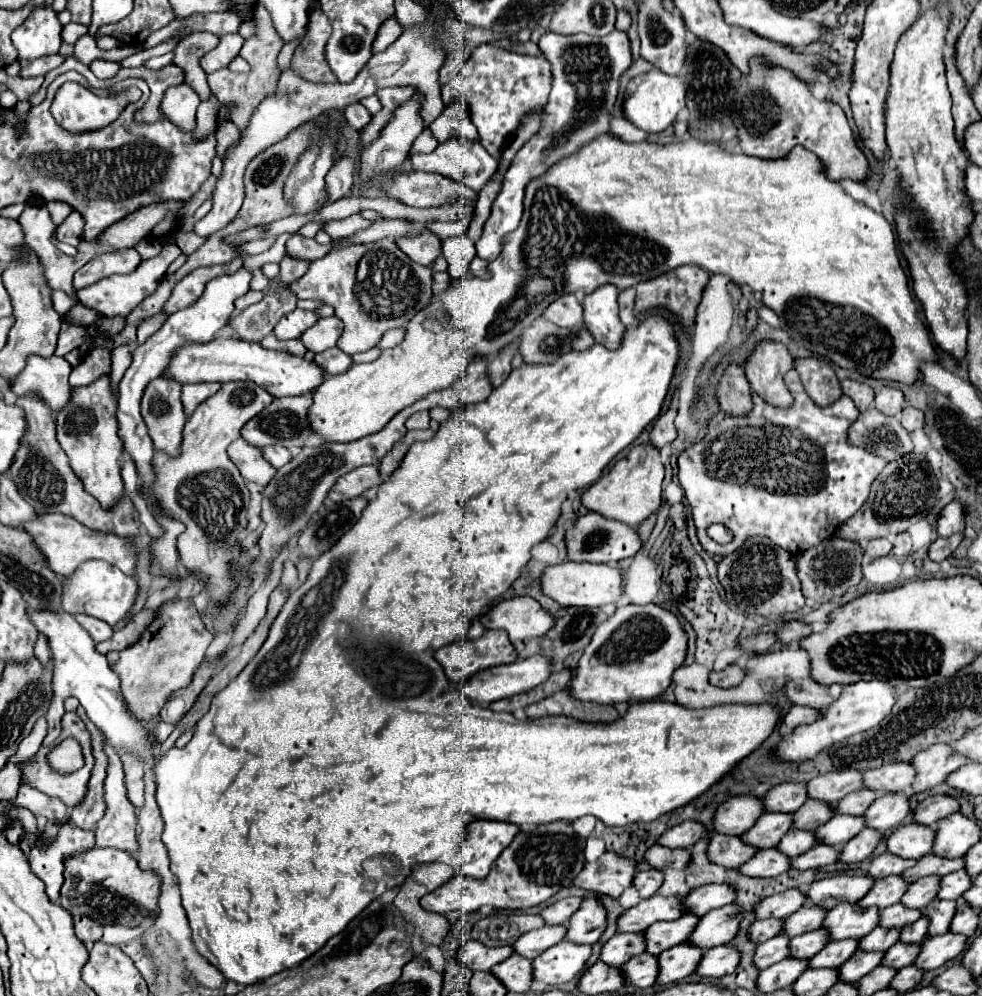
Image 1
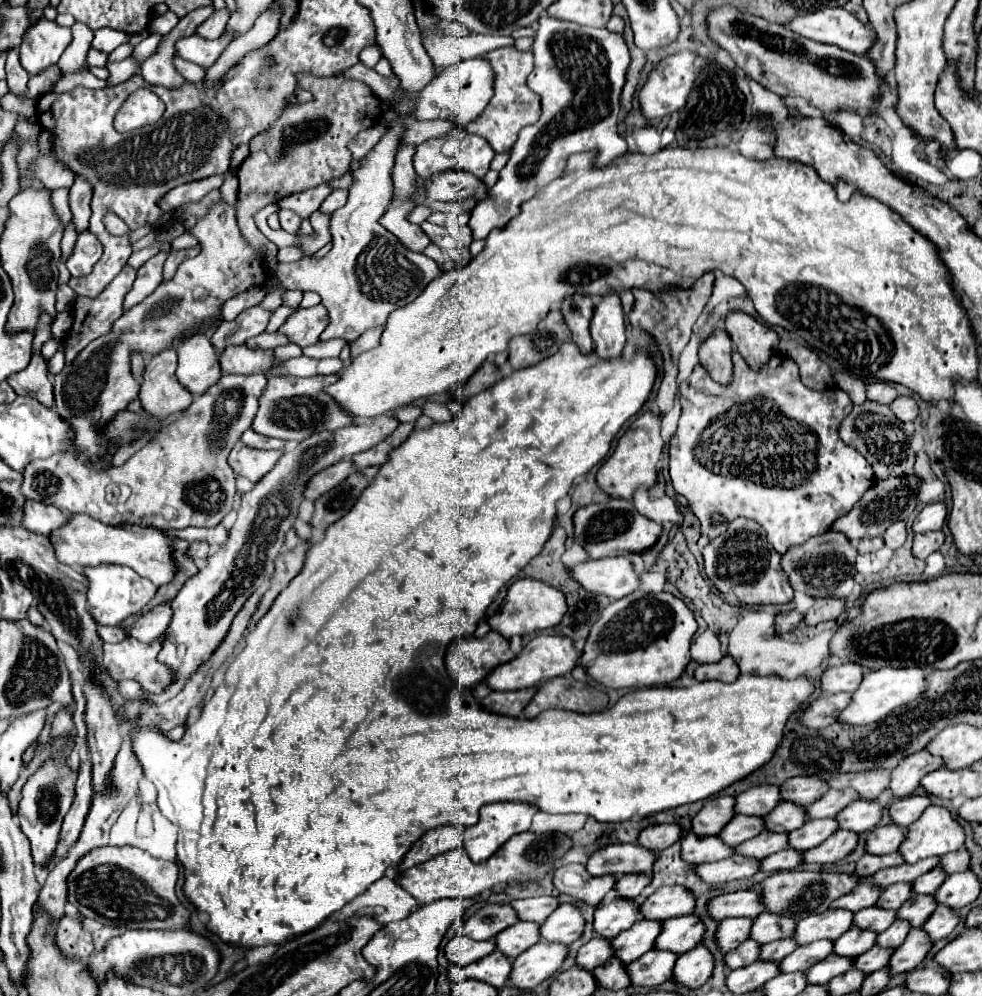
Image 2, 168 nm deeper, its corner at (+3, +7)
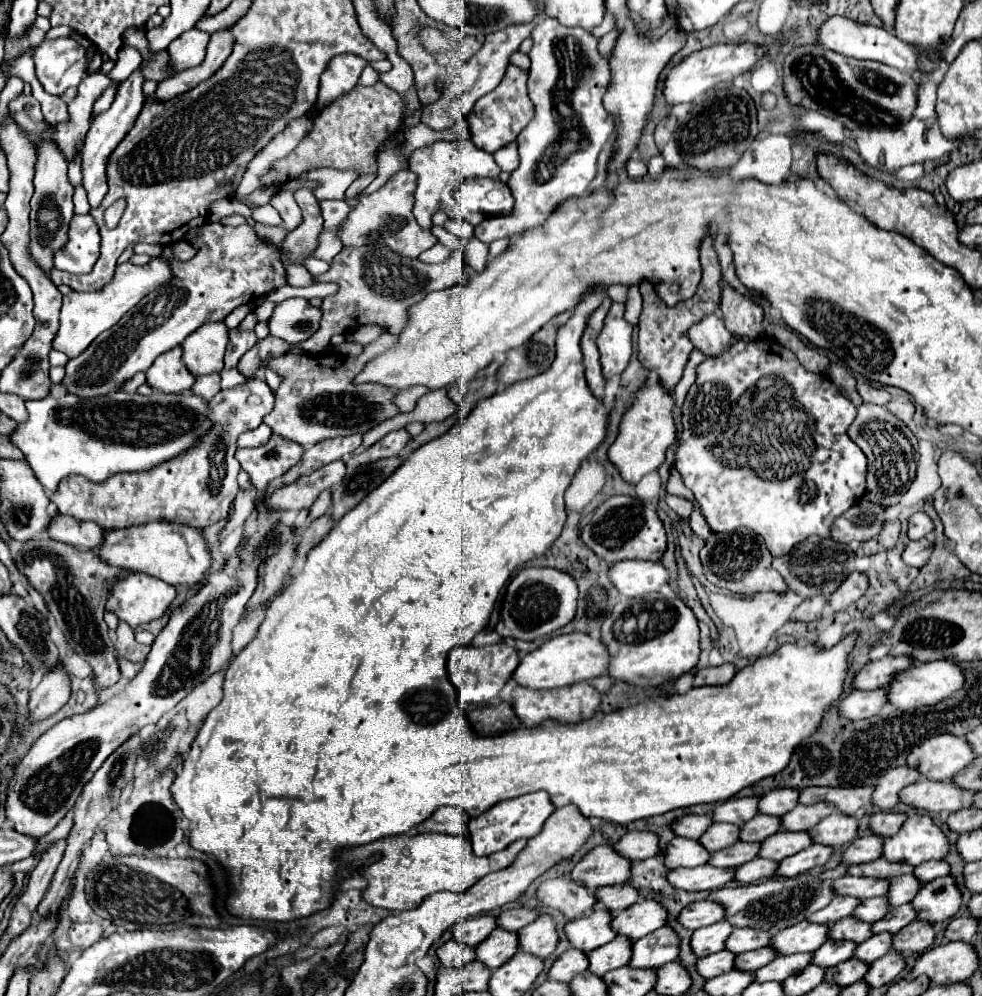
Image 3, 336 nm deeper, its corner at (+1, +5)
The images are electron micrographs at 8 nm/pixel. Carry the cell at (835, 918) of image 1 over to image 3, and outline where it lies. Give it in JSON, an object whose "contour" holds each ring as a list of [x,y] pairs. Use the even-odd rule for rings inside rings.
{"contour":[[[800,921],[800,925],[792,925],[770,939],[770,947],[778,955],[792,953],[812,953],[824,943],[826,925],[812,925],[808,921]]]}

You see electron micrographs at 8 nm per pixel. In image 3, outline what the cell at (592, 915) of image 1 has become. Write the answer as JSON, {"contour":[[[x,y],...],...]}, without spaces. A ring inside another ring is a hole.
{"contour":[[[548,915],[538,917],[530,925],[522,927],[518,931],[518,941],[520,941],[520,951],[530,953],[534,957],[548,957],[558,943],[558,933],[554,929],[554,921]]]}

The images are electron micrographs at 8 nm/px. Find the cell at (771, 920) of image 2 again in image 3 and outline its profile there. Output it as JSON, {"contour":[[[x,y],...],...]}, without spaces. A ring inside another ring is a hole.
{"contour":[[[734,929],[734,933],[724,943],[724,949],[740,955],[740,953],[750,951],[750,949],[766,947],[770,937],[772,937],[770,933],[764,933],[764,931],[758,931],[758,929]]]}

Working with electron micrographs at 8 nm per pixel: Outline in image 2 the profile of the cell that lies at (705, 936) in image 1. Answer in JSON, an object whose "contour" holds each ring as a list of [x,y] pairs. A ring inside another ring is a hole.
{"contour":[[[682,915],[678,919],[666,919],[662,933],[656,941],[656,949],[668,949],[674,953],[686,953],[702,943],[706,925],[698,915]]]}

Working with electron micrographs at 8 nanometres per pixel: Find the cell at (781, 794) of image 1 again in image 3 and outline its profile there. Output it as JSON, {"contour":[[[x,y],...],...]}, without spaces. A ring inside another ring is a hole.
{"contour":[[[742,797],[742,799],[728,799],[720,803],[712,811],[712,821],[724,821],[724,823],[734,823],[734,825],[744,825],[744,821],[752,819],[756,815],[756,797]]]}

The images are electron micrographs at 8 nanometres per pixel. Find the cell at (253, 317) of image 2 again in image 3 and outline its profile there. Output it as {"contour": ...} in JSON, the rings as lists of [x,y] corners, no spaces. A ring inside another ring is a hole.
{"contour":[[[232,329],[230,331],[230,345],[228,345],[228,353],[224,357],[224,369],[232,369],[238,365],[240,357],[252,349],[256,345],[256,335],[254,331],[238,331],[238,329]]]}

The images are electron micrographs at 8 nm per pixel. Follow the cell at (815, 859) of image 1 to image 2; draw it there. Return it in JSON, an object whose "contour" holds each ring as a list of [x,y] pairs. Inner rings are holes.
{"contour":[[[786,849],[780,851],[778,855],[770,855],[762,859],[762,871],[772,873],[772,871],[786,871],[786,869],[796,869],[804,863],[804,851],[796,849]]]}

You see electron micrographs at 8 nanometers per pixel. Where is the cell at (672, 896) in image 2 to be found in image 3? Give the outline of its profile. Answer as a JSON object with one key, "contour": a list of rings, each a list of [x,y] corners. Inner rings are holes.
{"contour":[[[642,901],[632,905],[630,909],[616,913],[612,917],[610,927],[616,935],[624,935],[634,943],[646,933],[660,929],[664,923],[666,923],[666,909],[656,901]]]}

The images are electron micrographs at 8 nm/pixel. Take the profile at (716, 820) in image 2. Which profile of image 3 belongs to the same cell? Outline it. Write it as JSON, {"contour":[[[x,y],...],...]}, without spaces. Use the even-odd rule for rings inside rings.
{"contour":[[[684,815],[684,817],[676,819],[674,823],[670,823],[670,827],[672,827],[674,835],[698,839],[704,833],[704,829],[708,829],[710,823],[712,823],[710,815]]]}

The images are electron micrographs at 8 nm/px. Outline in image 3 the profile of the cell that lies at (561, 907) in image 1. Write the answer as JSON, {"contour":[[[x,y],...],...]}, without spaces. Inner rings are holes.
{"contour":[[[508,909],[508,911],[502,911],[498,917],[496,917],[496,925],[506,929],[506,931],[512,931],[516,933],[520,927],[532,923],[534,919],[538,917],[538,913],[534,909]]]}

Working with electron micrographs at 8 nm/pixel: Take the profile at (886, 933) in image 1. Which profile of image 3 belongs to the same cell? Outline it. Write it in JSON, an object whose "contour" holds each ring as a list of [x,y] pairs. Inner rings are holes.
{"contour":[[[826,941],[820,949],[812,953],[812,965],[818,965],[822,969],[834,967],[844,959],[852,957],[852,949],[856,945],[844,945],[842,941]]]}

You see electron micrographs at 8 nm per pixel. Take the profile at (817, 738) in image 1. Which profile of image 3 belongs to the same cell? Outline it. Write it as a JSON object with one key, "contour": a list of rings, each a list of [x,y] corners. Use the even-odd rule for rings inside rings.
{"contour":[[[940,659],[940,661],[930,661],[930,663],[916,663],[908,673],[900,673],[892,685],[888,685],[888,697],[890,703],[898,709],[910,711],[922,705],[936,705],[938,701],[954,695],[964,687],[964,671],[950,659]]]}

